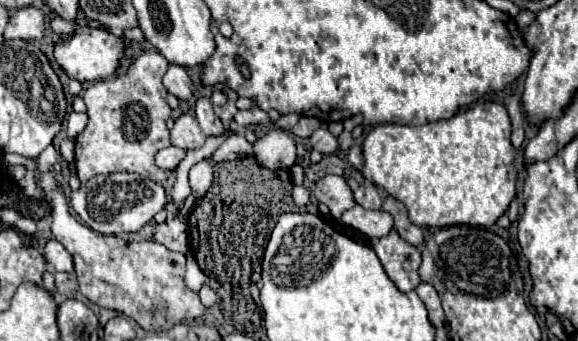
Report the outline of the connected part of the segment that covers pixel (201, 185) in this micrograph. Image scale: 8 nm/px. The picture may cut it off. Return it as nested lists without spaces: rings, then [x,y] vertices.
[[[210,158],[200,160],[190,168],[190,186],[192,186],[192,196],[184,202],[184,210],[178,214],[178,218],[186,218],[190,208],[204,196],[204,192],[210,188],[214,176],[214,164]]]

